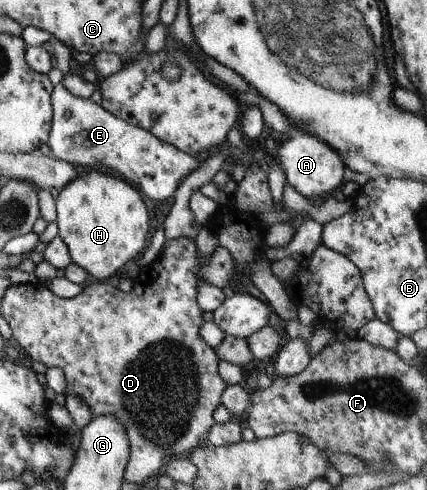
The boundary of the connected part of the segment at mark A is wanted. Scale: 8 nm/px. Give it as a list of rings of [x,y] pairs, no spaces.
[[[301,131],[297,136],[291,136],[277,147],[273,155],[285,172],[286,182],[305,198],[323,197],[323,194],[331,194],[333,190],[339,190],[339,186],[343,186],[345,160],[341,160],[341,154],[325,144],[325,140],[319,140],[309,132]]]

